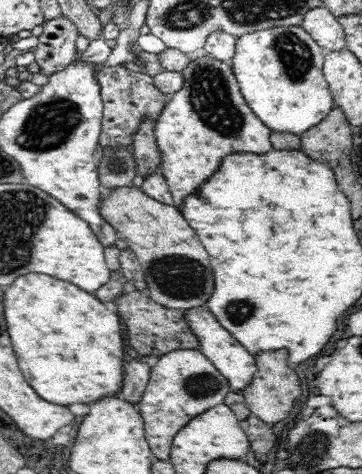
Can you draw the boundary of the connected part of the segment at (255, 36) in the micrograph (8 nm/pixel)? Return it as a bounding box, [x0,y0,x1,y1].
[230,25,333,136]

